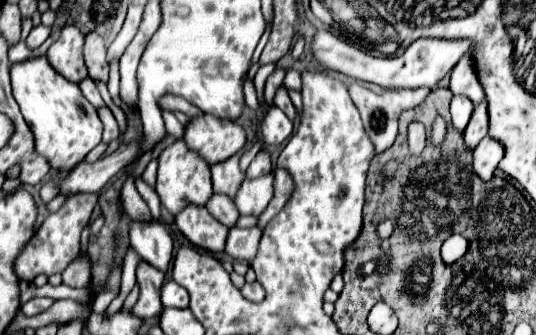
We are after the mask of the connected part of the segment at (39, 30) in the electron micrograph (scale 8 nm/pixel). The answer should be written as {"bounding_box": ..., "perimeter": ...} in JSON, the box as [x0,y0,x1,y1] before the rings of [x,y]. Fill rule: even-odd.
{"bounding_box":[26,25,50,49],"perimeter":[[[38,25],[38,27],[34,27],[34,29],[30,31],[30,35],[28,35],[28,39],[26,39],[26,45],[28,45],[30,49],[36,49],[36,47],[40,47],[48,37],[50,37],[50,27]]]}

